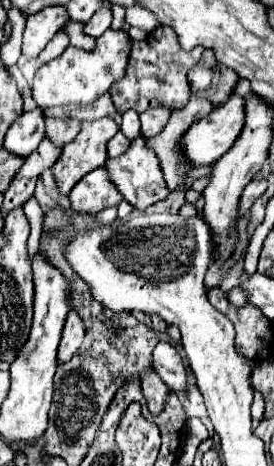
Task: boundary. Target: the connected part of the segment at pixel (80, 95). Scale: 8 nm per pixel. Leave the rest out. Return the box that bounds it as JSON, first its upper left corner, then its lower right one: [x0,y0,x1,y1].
[31,29,131,109]

